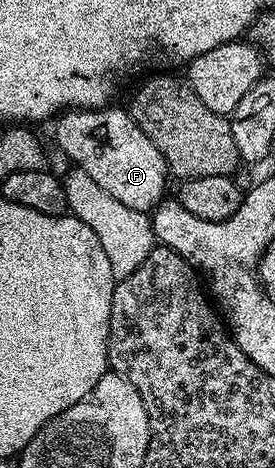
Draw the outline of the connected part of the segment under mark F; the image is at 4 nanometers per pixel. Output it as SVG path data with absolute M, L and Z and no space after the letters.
M124 108L113 109L70 109L56 118L57 145L72 164L81 168L101 193L111 195L111 199L119 199L127 207L135 207L135 211L149 213L161 204L165 193L165 177L167 170L165 160L143 135L143 131L129 116Z

